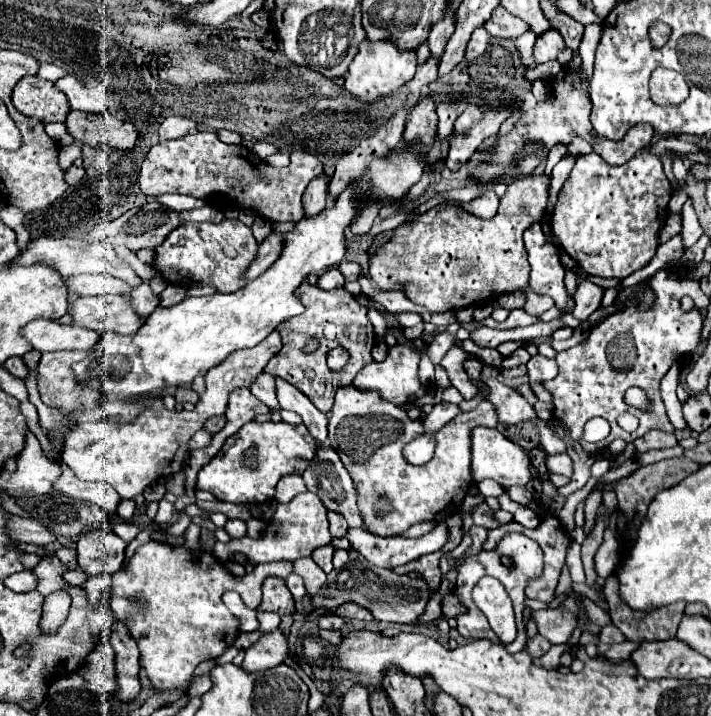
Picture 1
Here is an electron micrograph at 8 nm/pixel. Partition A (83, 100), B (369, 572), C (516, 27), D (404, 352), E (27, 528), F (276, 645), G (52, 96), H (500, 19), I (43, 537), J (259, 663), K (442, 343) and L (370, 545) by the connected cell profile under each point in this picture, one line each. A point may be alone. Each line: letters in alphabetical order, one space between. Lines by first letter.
A
B
C H
D
E I
F J
G
K
L

